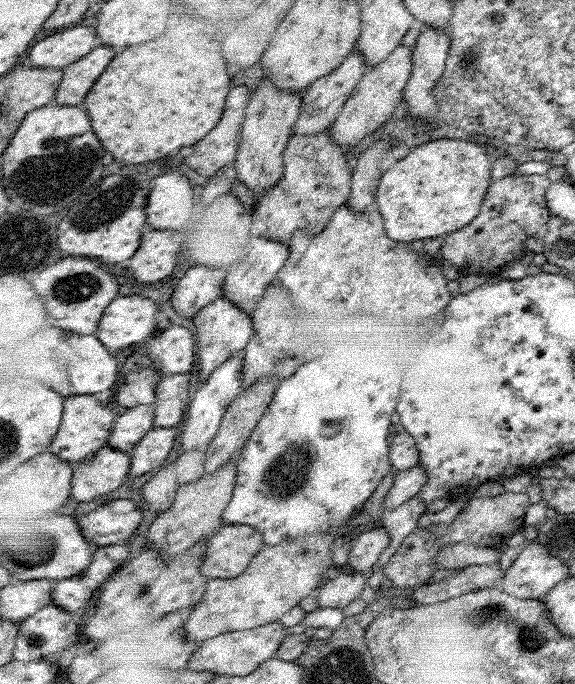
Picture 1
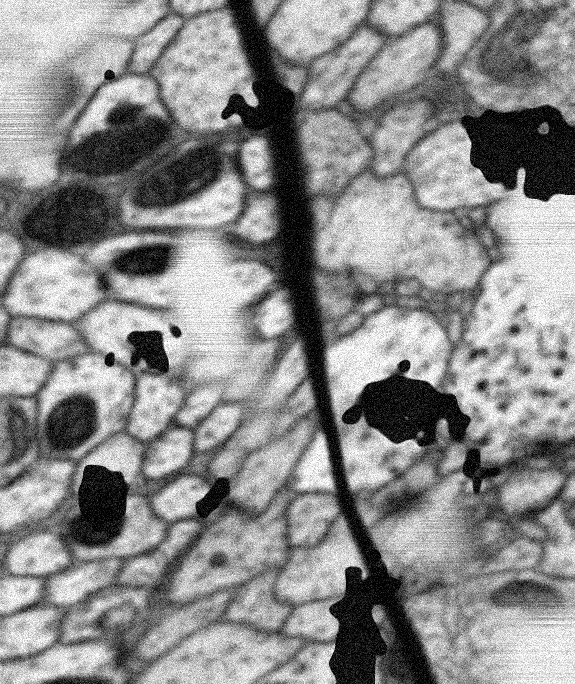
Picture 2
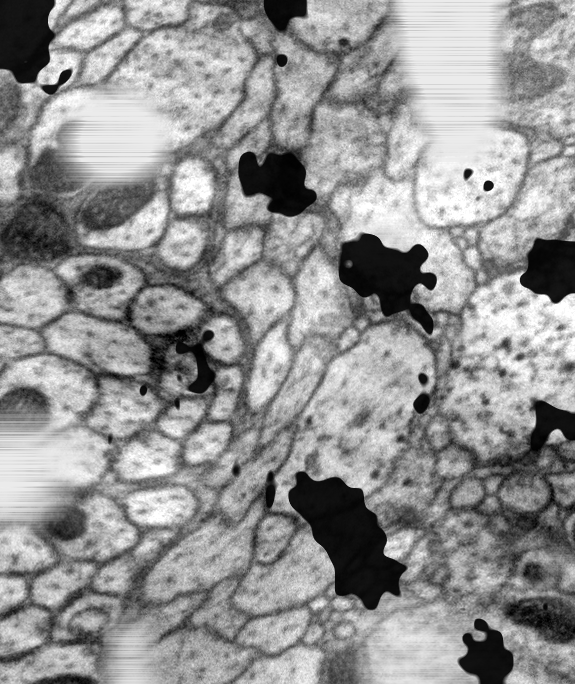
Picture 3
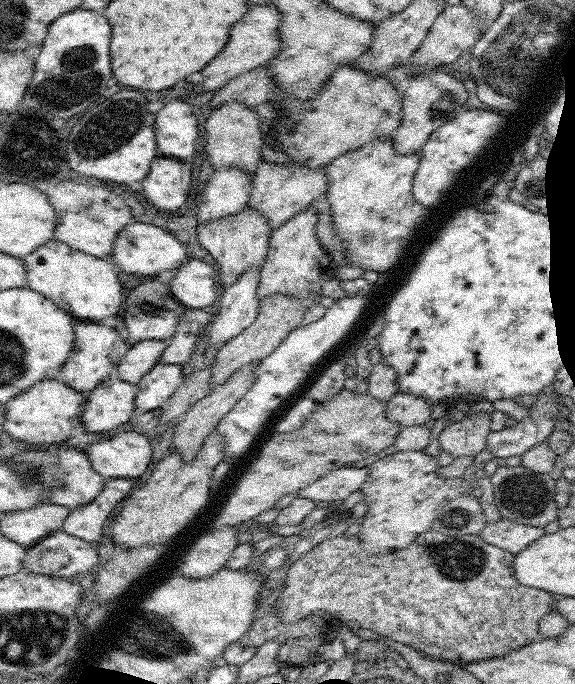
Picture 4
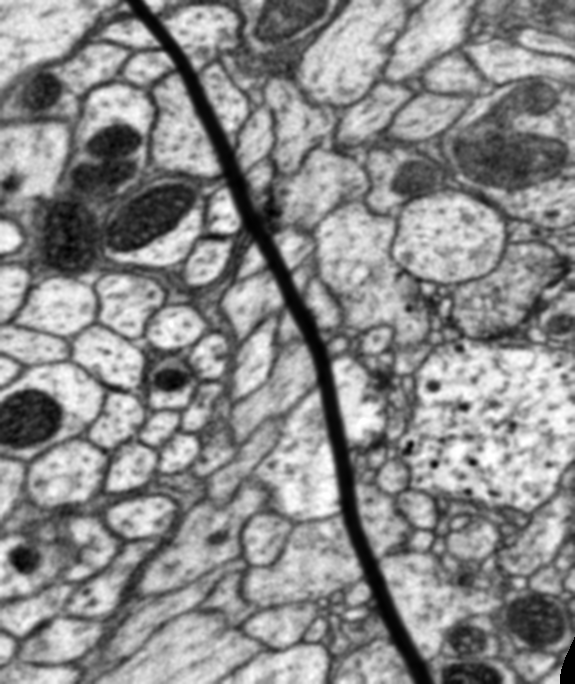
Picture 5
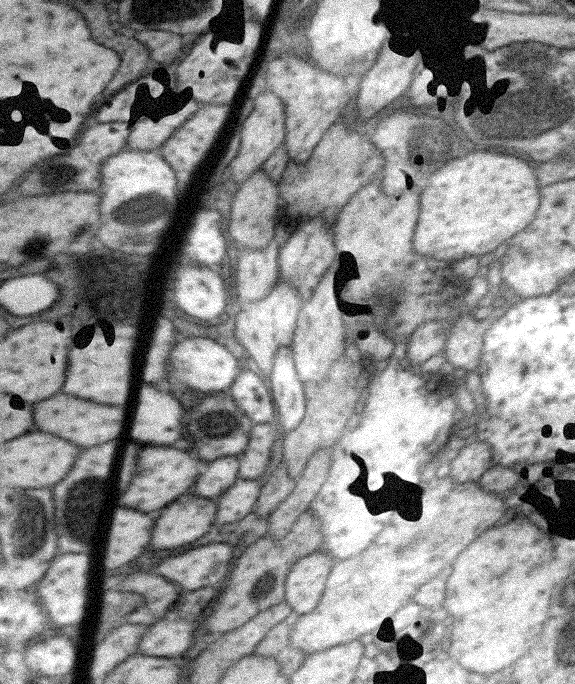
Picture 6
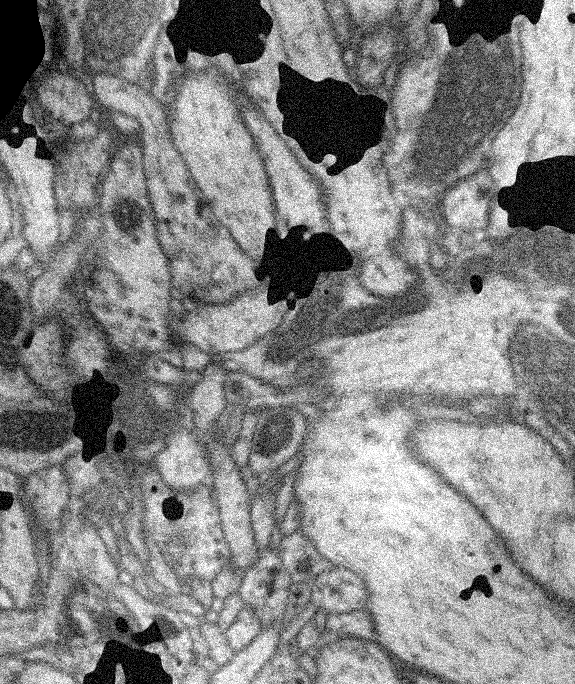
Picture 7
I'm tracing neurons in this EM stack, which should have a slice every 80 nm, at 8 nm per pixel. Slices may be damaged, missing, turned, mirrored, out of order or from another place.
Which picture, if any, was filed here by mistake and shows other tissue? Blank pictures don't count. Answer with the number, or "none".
7

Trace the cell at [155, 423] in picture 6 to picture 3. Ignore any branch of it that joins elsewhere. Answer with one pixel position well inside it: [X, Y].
[109, 348]

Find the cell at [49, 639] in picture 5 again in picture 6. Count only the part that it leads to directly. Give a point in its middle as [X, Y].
[151, 676]

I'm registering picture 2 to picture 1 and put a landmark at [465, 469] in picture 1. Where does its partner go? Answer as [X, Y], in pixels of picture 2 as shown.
[505, 447]

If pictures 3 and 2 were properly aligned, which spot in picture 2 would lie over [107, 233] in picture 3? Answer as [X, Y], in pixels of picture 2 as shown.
[166, 213]

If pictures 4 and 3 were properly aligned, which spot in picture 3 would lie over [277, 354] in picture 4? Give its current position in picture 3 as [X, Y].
[319, 392]

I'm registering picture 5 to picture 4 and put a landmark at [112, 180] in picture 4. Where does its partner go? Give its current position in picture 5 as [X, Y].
[149, 266]

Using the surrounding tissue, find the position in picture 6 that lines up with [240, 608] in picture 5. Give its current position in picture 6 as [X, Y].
[282, 662]

